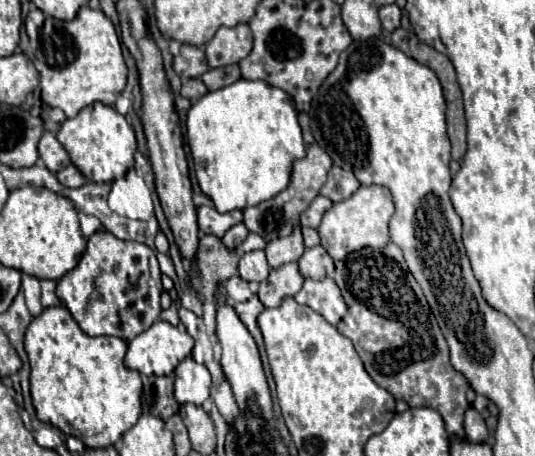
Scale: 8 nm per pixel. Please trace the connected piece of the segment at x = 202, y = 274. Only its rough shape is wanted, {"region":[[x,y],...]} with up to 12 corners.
{"region":[[200,239],[190,287],[216,301],[218,287],[238,269],[236,249]]}

